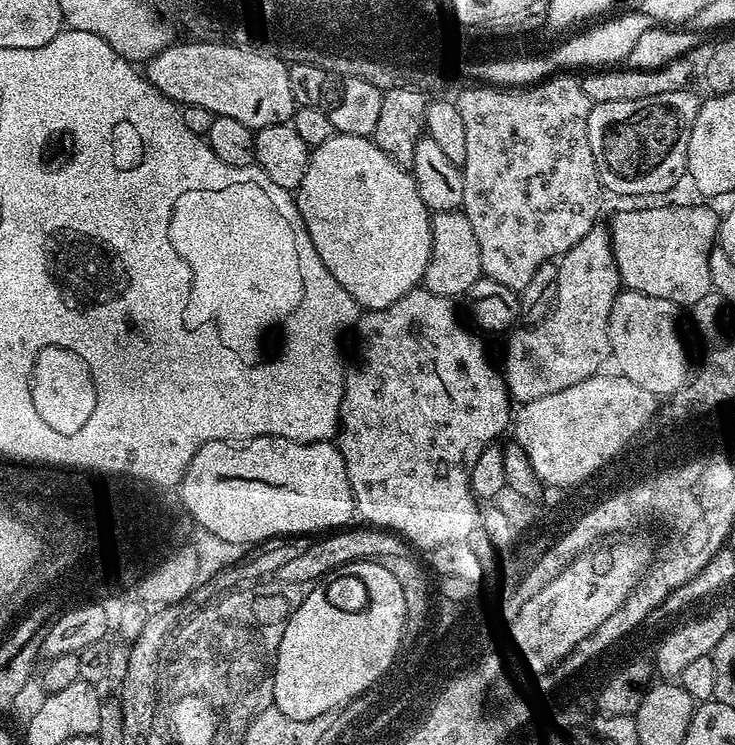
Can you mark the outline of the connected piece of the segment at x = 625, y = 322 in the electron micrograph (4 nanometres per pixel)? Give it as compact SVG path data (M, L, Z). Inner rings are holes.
M622 290L616 295L608 319L608 347L611 359L616 359L619 375L630 382L650 390L658 398L667 398L683 387L690 379L688 356L676 329L678 306L666 298Z

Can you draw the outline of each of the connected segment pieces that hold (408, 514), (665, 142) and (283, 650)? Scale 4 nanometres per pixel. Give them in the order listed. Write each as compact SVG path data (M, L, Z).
M417 286L408 292L398 302L386 306L377 312L365 311L359 317L360 357L356 365L347 369L344 377L344 397L340 403L340 429L338 432L338 447L346 462L347 477L350 478L352 496L355 498L357 515L367 525L377 529L385 529L402 537L415 549L429 552L448 544L448 542L469 541L472 534L481 529L482 509L472 492L473 468L478 458L493 443L492 440L504 427L509 427L510 417L514 408L510 403L508 389L504 387L501 373L488 361L488 352L479 340L479 335L471 336L466 329L460 328L456 321L456 308L447 296L435 296L423 286Z
M692 90L683 92L671 92L670 94L658 94L654 98L638 98L634 102L602 102L593 104L588 119L588 137L590 138L590 150L594 150L594 162L600 175L601 185L612 192L617 192L620 196L660 196L663 192L668 192L680 179L684 180L686 176L685 168L687 166L687 142L690 140L691 127L694 126L694 120L698 117L701 97L696 97Z
M311 592L294 610L276 655L272 702L294 720L318 718L338 703L344 704L345 697L380 676L393 653L389 648L382 652L386 642L374 638L374 619L367 619L366 612L335 612L329 593Z

